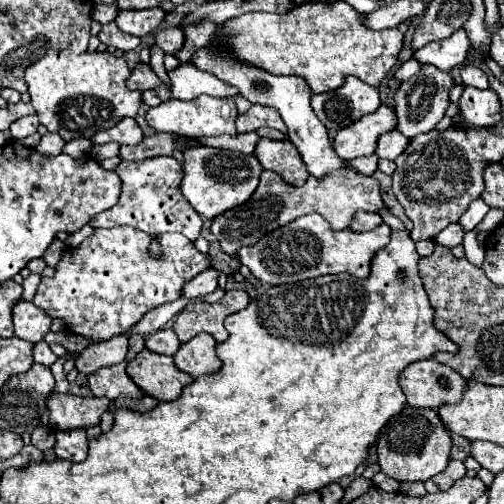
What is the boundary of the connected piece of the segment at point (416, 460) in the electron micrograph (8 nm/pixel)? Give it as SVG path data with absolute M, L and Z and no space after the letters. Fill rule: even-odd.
M409 405L403 407L403 411L387 421L387 425L381 429L377 439L377 463L383 473L403 481L427 481L433 475L441 473L449 463L449 449L451 449L451 437L441 423L439 415L431 409L413 409Z

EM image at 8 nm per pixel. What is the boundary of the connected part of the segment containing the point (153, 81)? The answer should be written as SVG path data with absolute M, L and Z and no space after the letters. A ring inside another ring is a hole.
M139 63L133 69L131 77L127 79L127 87L135 89L135 91L141 91L141 93L147 91L147 89L157 89L159 85L161 85L159 77L153 73L151 65L145 65L145 63Z

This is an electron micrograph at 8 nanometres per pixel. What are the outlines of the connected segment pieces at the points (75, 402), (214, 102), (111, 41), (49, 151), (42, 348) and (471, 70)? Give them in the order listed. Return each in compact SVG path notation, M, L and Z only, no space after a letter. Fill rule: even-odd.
M51 393L47 399L49 425L53 431L67 431L77 427L99 425L101 415L105 413L111 401L107 397L81 397L71 393Z
M201 95L193 101L179 101L179 99L167 99L159 107L151 107L145 115L145 121L155 131L185 135L185 137L213 137L213 135L237 135L235 131L235 119L237 119L237 107L233 99L217 99Z
M111 21L111 23L105 23L103 29L99 31L99 41L105 43L107 47L111 49L119 49L119 51L133 51L139 47L139 37L133 37L133 35L127 35L123 31L119 31L119 27Z
M47 133L47 135L41 137L37 149L43 155L59 155L61 149L63 149L63 145L65 145L65 141L57 133Z
M39 341L35 343L35 349L33 349L33 357L35 357L35 363L41 363L41 365L53 365L57 361L57 357L53 355L53 351L49 349L49 345L45 341Z
M463 65L461 67L461 81L463 85L469 85L469 87L475 87L475 89L489 89L489 81L487 81L487 75L473 67L473 65Z

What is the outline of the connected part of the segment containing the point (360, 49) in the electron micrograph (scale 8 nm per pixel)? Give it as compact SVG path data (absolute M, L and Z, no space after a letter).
M311 1L291 9L289 13L259 11L259 13L245 13L245 15L233 17L219 27L217 35L221 37L221 45L227 47L235 59L255 65L273 75L303 77L313 93L325 93L325 91L339 89L345 83L347 75L359 77L363 83L379 87L381 79L397 63L397 55L403 47L405 31L407 31L407 25L399 25L395 29L385 29L385 31L371 31L361 23L361 13L357 13L345 1L335 1L335 3Z

